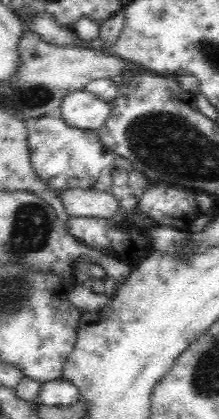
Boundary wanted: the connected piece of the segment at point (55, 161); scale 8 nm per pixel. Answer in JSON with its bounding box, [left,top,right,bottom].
[27,115,149,222]

